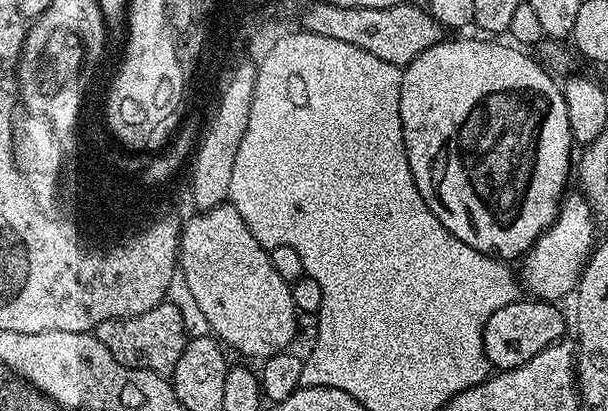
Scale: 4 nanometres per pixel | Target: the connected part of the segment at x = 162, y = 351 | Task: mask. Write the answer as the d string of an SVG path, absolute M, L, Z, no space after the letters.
M165 299L145 313L139 313L133 317L115 317L106 323L98 323L98 327L94 331L98 343L102 343L102 347L106 347L106 351L110 351L110 355L114 355L114 359L118 359L118 363L122 363L126 367L145 369L161 375L172 374L174 367L178 367L178 359L182 355L186 343L190 340L190 333L184 330L183 311L178 306L171 305L170 302L171 300Z

